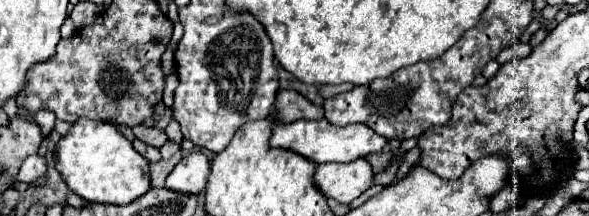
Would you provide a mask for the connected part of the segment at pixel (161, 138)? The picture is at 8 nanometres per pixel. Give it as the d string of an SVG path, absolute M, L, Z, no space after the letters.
M141 124L141 126L135 126L133 132L141 142L145 142L149 146L155 146L155 148L161 148L167 142L167 134L161 132L159 128L147 128L147 126Z

